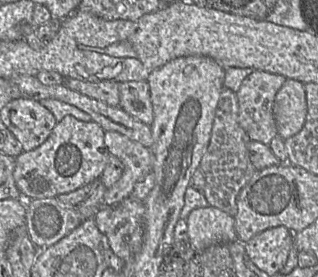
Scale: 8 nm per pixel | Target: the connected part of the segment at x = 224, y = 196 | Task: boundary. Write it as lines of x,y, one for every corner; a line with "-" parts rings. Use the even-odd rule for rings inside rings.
223,86
215,112
210,141
199,165
205,177
203,194
209,206
216,207
232,217
237,213
237,197
241,189
257,171
250,161
247,149
251,140
238,123
238,113
237,94

